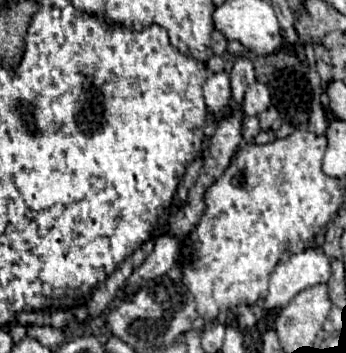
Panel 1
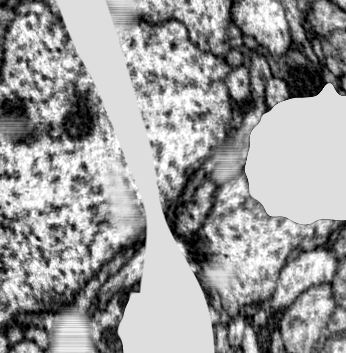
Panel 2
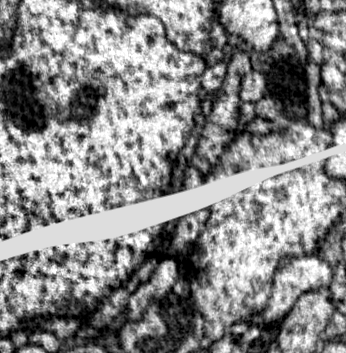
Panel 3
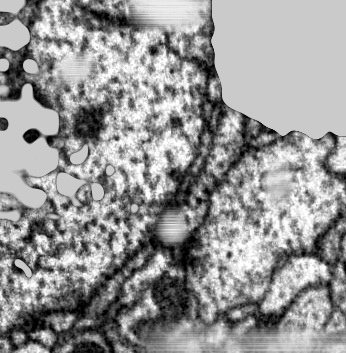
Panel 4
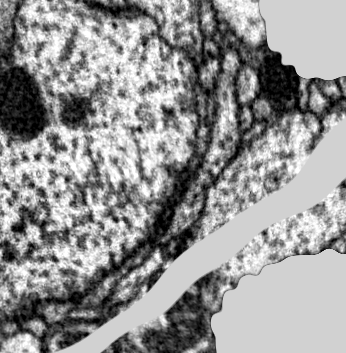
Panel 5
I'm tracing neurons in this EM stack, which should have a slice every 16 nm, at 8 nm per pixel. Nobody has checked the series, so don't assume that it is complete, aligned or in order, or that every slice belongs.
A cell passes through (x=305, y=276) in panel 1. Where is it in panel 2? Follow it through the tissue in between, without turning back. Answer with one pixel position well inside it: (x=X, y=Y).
(x=311, y=268)

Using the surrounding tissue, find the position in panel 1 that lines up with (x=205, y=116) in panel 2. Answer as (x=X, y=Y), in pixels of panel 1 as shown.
(x=181, y=123)

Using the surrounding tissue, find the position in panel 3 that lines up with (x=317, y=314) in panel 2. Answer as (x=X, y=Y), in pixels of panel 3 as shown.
(x=315, y=318)

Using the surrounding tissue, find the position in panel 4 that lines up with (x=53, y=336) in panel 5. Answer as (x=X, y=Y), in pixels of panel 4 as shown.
(x=62, y=347)

